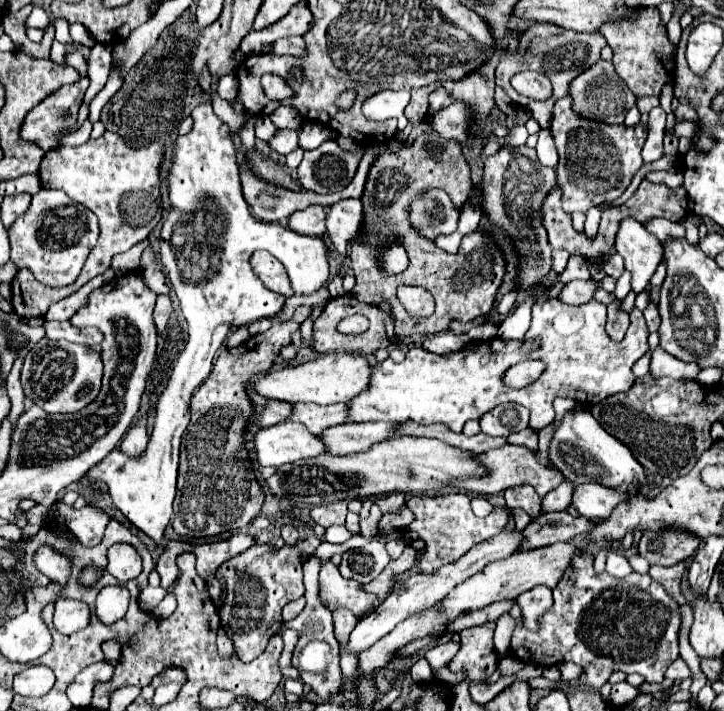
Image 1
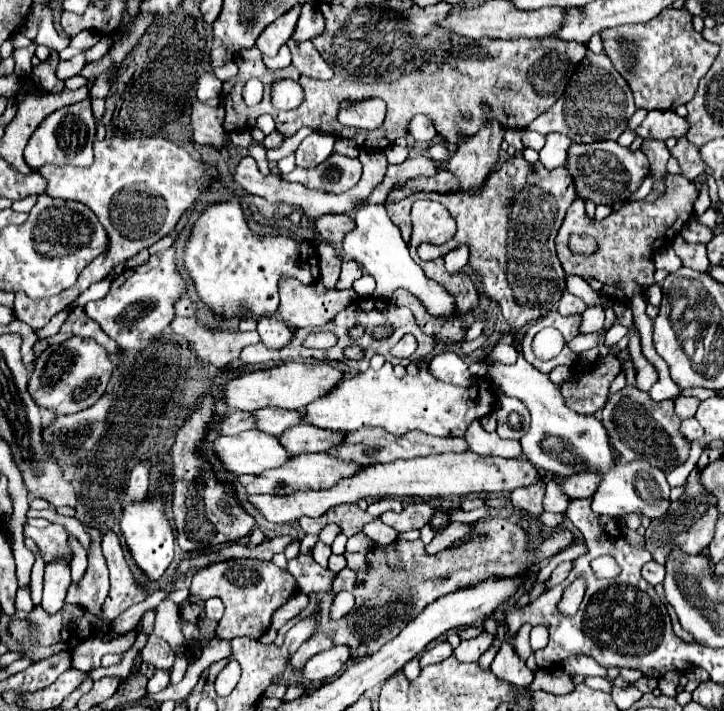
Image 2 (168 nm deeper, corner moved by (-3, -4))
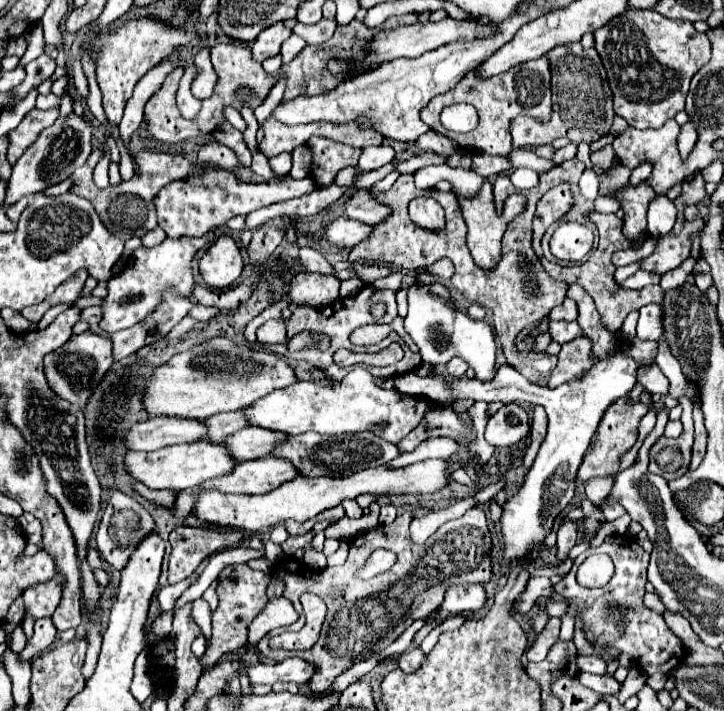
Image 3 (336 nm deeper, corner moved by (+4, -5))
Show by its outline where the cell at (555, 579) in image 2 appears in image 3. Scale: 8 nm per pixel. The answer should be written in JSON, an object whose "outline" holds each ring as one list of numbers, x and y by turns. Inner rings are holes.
{"outline":[[565,521,557,531,557,557,559,557,559,561,567,559,567,553,575,543,577,543,577,523]]}

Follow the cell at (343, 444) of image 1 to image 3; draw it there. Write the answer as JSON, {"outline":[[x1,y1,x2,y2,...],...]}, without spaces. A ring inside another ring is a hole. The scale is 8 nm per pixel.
{"outline":[[245,427,233,435,229,435,223,443,229,455,237,461,245,459,259,459,271,453,271,449,281,443,287,435,269,431,269,429,259,429,259,427]]}

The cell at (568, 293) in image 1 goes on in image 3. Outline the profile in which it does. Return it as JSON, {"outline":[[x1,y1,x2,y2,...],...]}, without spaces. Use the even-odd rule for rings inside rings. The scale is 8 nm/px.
{"outline":[[565,299,559,307,555,307,549,313,549,319,563,319,563,321,575,321,577,319,577,303,573,299]]}

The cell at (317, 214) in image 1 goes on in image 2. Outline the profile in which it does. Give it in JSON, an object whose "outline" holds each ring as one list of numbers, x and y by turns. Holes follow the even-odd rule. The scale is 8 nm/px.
{"outline":[[324,214,314,220,316,234,330,244,340,244,344,234,352,228,354,228,354,220,346,214]]}

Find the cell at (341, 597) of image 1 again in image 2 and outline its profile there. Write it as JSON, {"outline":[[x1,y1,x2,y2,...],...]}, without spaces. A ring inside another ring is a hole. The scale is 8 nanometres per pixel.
{"outline":[[316,542,316,546,314,546,314,560,316,560,322,568,328,568,328,558,330,558,330,554,332,554,330,546,326,546,326,544,322,544,322,542]]}

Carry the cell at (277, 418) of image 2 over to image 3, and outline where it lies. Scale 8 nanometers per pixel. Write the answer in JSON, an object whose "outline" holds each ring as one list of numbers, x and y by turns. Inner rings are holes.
{"outline":[[239,411,211,415,209,419,203,419,203,423,207,425,207,433,205,433,205,437,201,437,201,441,207,441,207,443,211,443,211,441,219,443,227,435,247,427,247,421,243,419,243,415]]}

